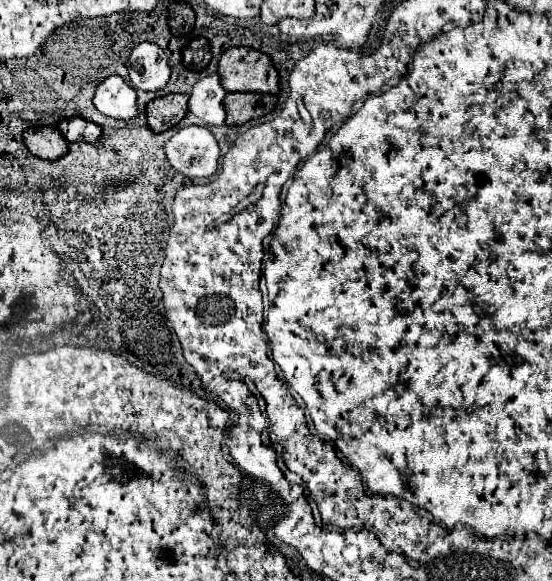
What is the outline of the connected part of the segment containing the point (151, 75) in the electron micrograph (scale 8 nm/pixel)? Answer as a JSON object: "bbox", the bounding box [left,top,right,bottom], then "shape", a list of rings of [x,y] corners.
{"bbox":[126,42,170,90],"shape":[[[142,42],[130,50],[126,68],[132,86],[138,90],[162,90],[170,80],[168,58],[158,44]]]}

